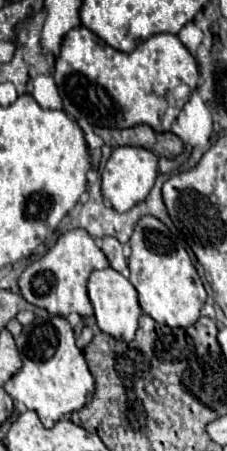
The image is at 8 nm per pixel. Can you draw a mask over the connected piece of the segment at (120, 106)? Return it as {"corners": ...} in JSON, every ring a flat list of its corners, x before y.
{"corners":[[77,26,61,44,53,78,63,98,63,110,73,120,99,120,93,126,117,130,147,124,157,132,169,132,177,114,197,88,199,74,195,56,173,34,155,34,131,54,123,54,107,46,91,30]]}

